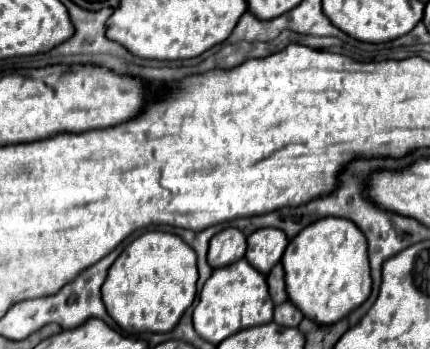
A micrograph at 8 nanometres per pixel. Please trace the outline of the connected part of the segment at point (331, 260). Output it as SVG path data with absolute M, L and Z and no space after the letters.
M324 217L304 227L288 243L282 265L290 303L294 303L304 317L320 325L332 325L344 319L368 299L372 289L366 237L348 219Z

